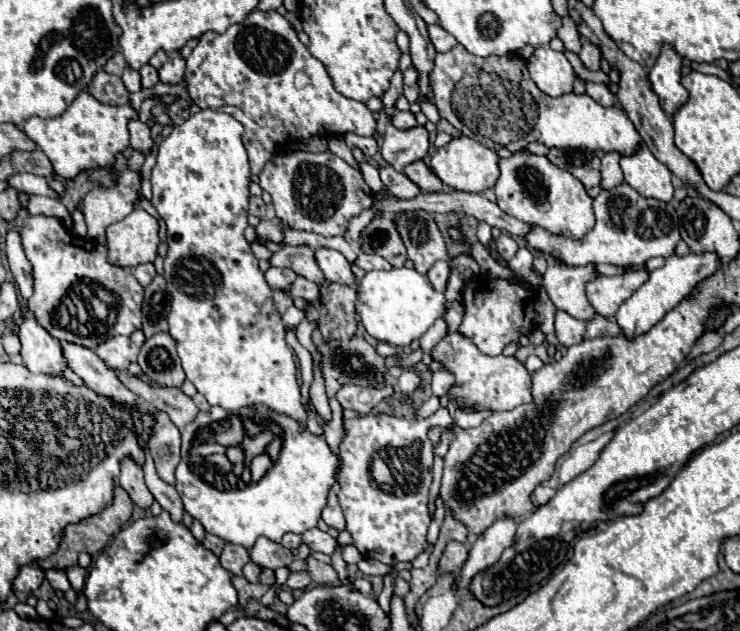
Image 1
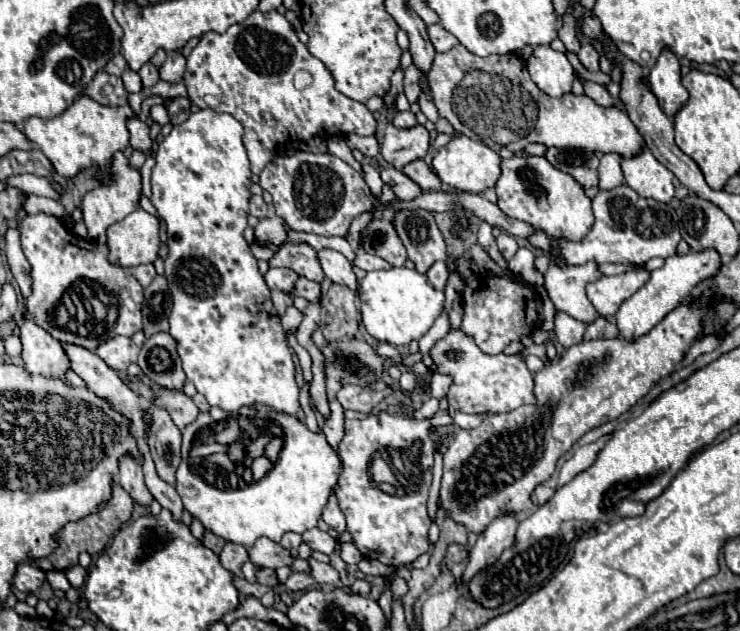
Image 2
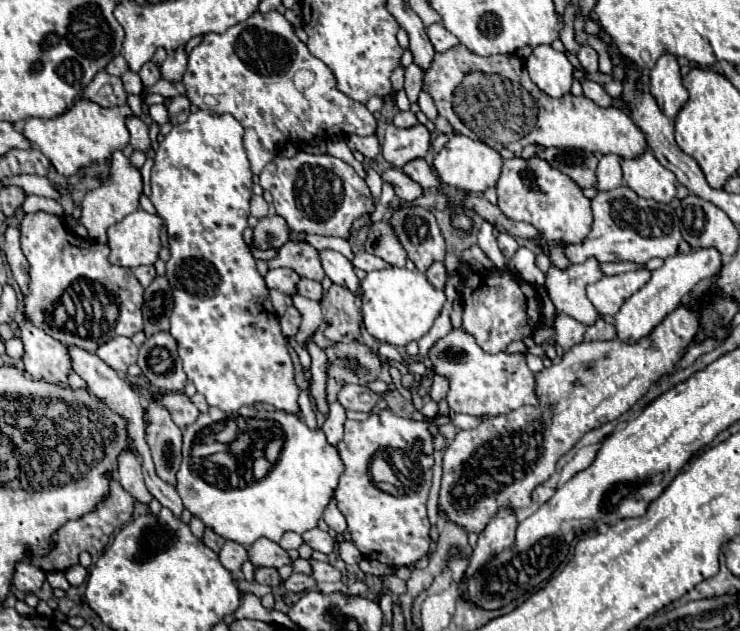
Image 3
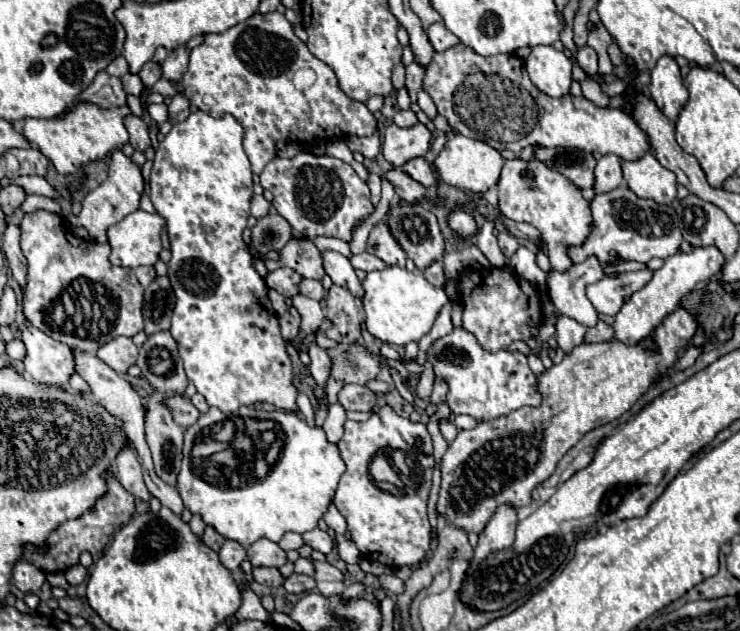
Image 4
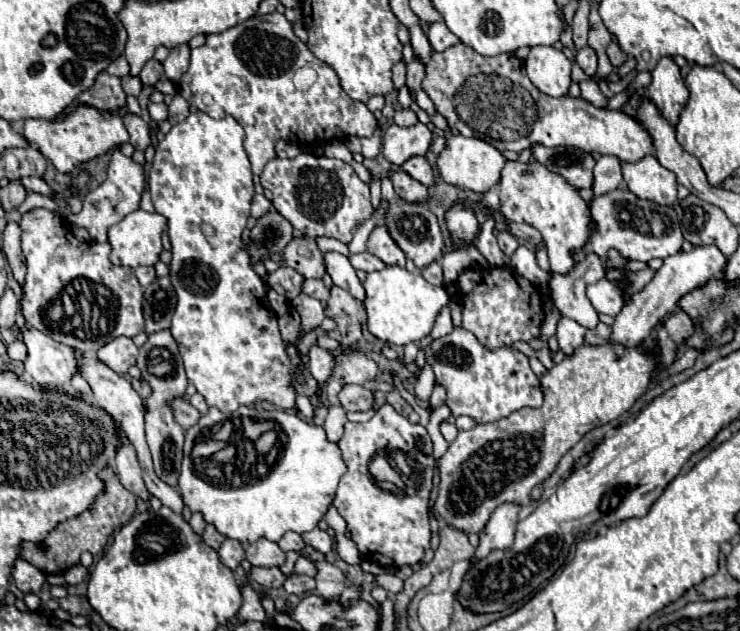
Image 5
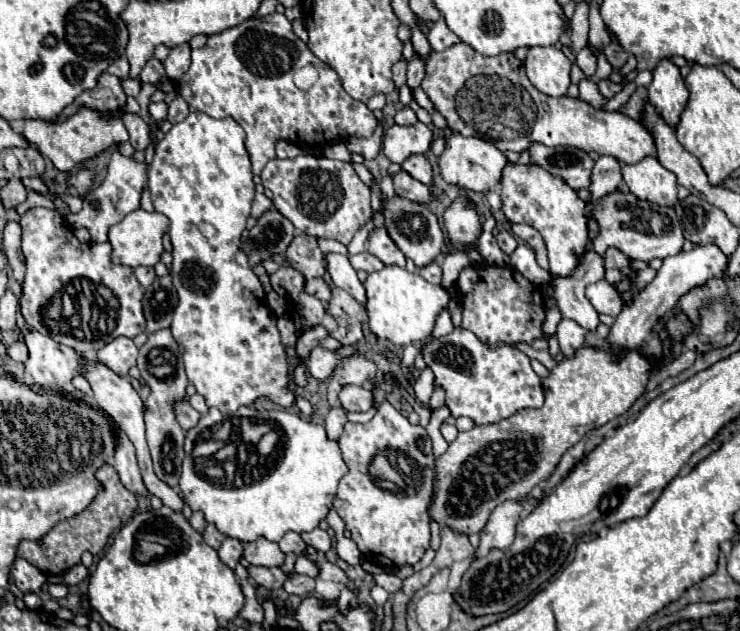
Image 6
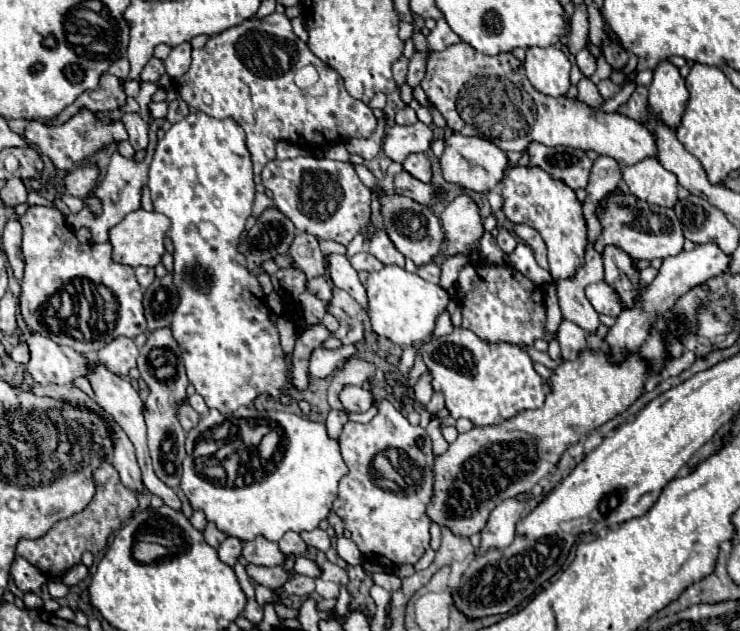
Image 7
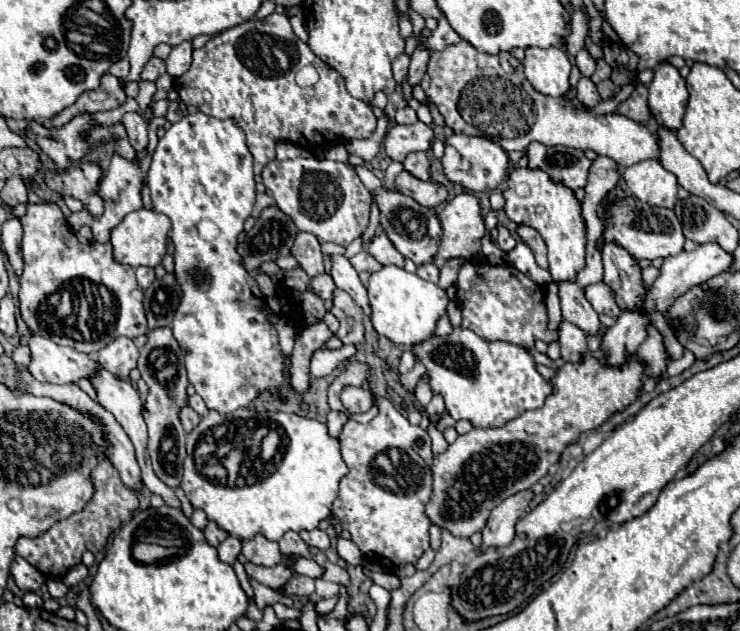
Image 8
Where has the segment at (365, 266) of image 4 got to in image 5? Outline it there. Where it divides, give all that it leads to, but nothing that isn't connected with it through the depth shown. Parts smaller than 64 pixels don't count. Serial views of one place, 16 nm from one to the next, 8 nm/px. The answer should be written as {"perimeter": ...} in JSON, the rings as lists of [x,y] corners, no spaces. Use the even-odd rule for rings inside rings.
{"perimeter":[[[362,252],[356,256],[350,256],[350,262],[356,270],[364,270],[364,272],[374,272],[374,270],[382,270],[386,264],[382,260],[378,260],[376,256],[372,256],[370,252]]]}

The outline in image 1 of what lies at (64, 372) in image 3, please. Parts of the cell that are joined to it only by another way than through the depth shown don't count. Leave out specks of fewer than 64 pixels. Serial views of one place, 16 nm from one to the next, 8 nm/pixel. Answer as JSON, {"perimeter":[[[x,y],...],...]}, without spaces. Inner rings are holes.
{"perimeter":[[[26,316],[20,324],[20,342],[22,342],[22,360],[24,366],[34,374],[50,374],[50,376],[62,376],[64,368],[68,366],[62,348],[58,340],[48,336],[44,328],[32,320],[32,316]]]}

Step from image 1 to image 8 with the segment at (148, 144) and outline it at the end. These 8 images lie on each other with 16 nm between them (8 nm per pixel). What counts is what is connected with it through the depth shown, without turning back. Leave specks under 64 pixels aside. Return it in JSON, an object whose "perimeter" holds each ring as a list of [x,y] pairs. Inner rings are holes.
{"perimeter":[[[128,112],[122,116],[122,124],[128,134],[128,142],[136,152],[142,152],[148,146],[148,124],[138,112]]]}

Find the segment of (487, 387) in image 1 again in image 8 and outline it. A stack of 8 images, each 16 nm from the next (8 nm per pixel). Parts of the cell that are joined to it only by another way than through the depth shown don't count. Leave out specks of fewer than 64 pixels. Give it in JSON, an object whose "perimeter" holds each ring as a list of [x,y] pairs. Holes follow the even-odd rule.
{"perimeter":[[[456,328],[448,336],[432,336],[410,348],[414,356],[426,366],[428,384],[434,394],[440,394],[446,402],[446,410],[454,420],[468,420],[474,428],[498,428],[508,420],[514,420],[524,410],[542,408],[544,400],[552,394],[552,384],[536,370],[532,354],[524,346],[508,342],[490,342],[476,336],[472,330]]]}

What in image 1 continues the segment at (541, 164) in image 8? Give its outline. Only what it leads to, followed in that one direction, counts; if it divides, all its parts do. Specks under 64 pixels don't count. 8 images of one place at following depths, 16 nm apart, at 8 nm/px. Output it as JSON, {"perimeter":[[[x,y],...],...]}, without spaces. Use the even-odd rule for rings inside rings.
{"perimeter":[[[550,148],[546,158],[554,166],[570,172],[576,180],[584,184],[584,188],[600,184],[600,158],[594,152],[576,148]]]}

